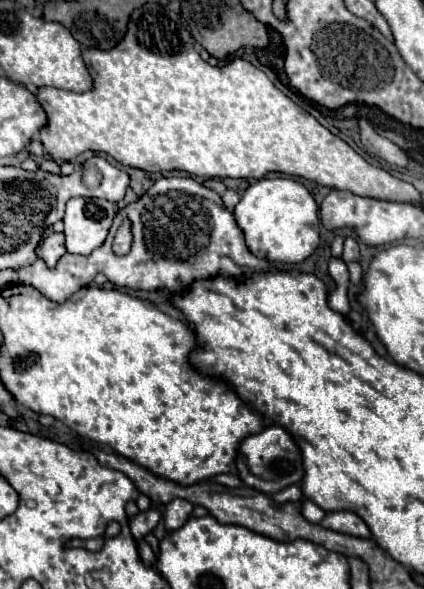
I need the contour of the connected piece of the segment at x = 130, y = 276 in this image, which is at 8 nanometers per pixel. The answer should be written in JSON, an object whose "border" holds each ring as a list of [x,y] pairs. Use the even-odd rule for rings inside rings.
{"border":[[[163,177],[163,179],[155,181],[151,185],[151,189],[145,191],[145,195],[141,195],[135,203],[129,203],[123,209],[119,209],[119,213],[113,219],[113,225],[109,229],[107,241],[97,251],[93,251],[91,255],[71,255],[71,253],[65,253],[59,259],[57,267],[53,267],[53,269],[47,267],[47,263],[39,257],[35,263],[31,263],[29,267],[19,269],[17,273],[19,273],[19,283],[33,285],[47,299],[63,303],[77,289],[87,287],[95,279],[95,275],[99,271],[105,273],[107,279],[113,285],[117,285],[117,287],[133,287],[133,289],[147,289],[147,291],[163,287],[165,293],[169,295],[169,293],[175,293],[175,291],[183,291],[195,279],[207,279],[207,277],[215,277],[219,273],[221,275],[229,275],[229,277],[243,277],[247,273],[265,271],[265,269],[269,269],[269,263],[265,259],[255,257],[247,249],[247,243],[245,243],[241,227],[237,225],[233,213],[229,209],[225,209],[225,205],[221,203],[221,197],[215,191],[207,189],[205,185],[197,183],[191,177]],[[125,219],[131,221],[133,245],[131,245],[131,251],[127,255],[115,255],[111,245],[113,245],[117,229],[123,225]]]}

